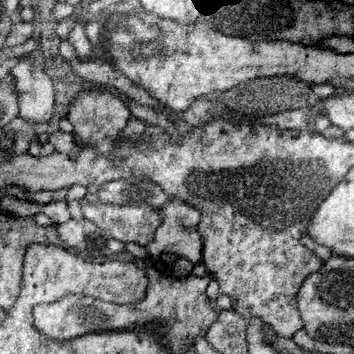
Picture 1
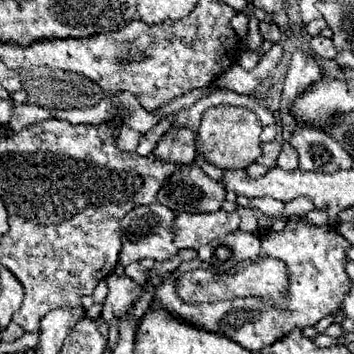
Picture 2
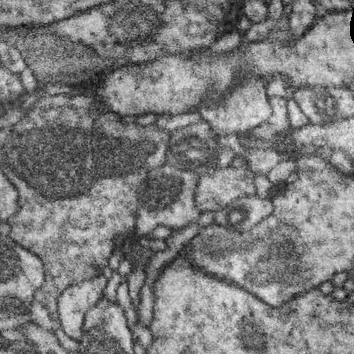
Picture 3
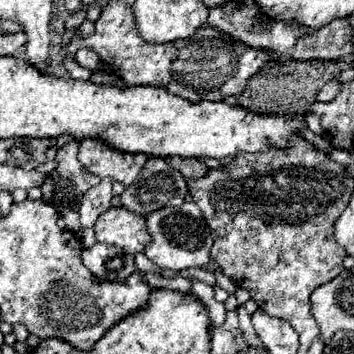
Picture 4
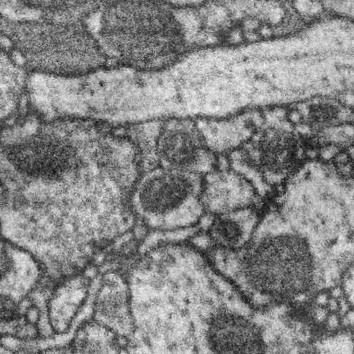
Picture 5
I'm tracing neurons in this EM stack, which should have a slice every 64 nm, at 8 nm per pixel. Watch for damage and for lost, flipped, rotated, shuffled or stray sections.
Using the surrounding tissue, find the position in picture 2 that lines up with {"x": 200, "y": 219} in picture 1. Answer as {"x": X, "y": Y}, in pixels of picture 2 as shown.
{"x": 122, "y": 219}

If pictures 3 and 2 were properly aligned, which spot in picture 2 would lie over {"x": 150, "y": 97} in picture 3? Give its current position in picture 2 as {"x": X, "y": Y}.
{"x": 145, "y": 131}

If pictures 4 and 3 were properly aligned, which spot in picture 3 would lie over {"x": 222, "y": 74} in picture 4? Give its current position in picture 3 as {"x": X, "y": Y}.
{"x": 121, "y": 36}

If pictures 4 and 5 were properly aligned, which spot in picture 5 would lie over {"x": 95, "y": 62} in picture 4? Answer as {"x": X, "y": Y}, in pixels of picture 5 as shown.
{"x": 246, "y": 24}

